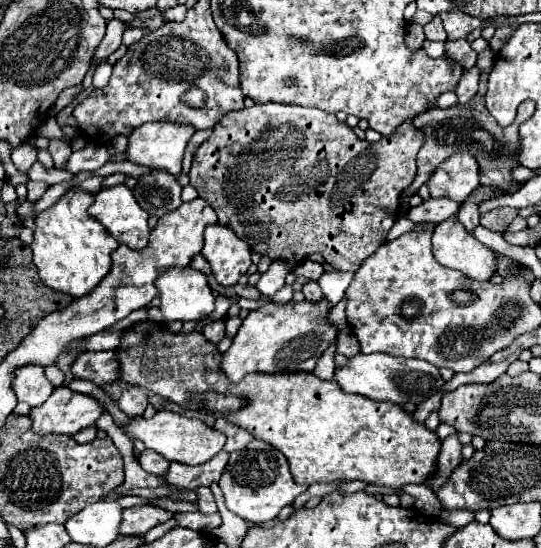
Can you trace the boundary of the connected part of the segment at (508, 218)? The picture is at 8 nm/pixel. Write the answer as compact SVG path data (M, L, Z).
M499 207L499 209L493 209L493 211L487 211L481 215L481 225L491 229L491 231L497 231L497 233L503 233L511 221L517 217L517 209L511 209L511 207Z

